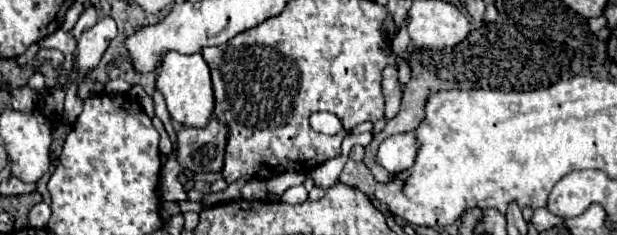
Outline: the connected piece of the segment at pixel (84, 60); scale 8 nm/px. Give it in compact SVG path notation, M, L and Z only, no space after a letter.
M110 16L100 18L94 28L86 30L78 40L78 50L76 50L78 70L82 72L92 70L100 62L112 38L116 38L116 22Z

